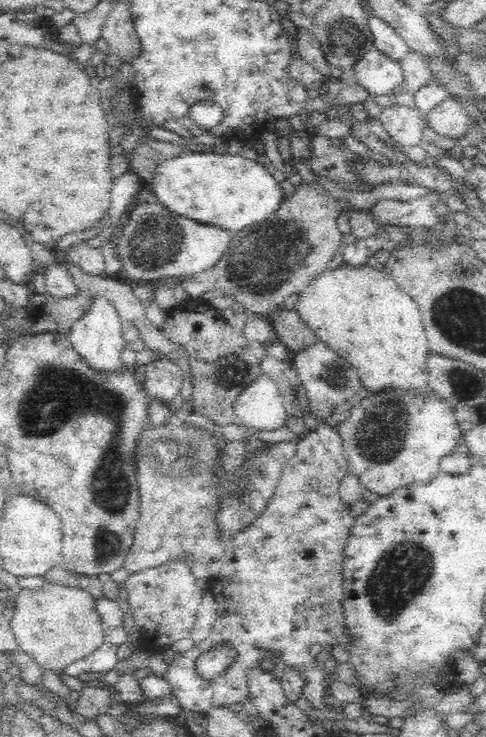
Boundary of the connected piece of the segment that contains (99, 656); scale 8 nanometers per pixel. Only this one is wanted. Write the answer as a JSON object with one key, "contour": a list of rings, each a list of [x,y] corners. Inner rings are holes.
{"contour":[[[108,637],[107,641],[96,651],[96,654],[72,664],[65,670],[65,673],[72,677],[90,679],[92,676],[112,672],[120,664],[118,648],[120,648],[120,644],[112,642]]]}

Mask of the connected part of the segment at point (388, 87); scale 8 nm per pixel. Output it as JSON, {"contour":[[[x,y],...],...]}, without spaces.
{"contour":[[[376,48],[367,50],[352,68],[357,82],[365,86],[373,96],[392,95],[403,82],[401,63]]]}

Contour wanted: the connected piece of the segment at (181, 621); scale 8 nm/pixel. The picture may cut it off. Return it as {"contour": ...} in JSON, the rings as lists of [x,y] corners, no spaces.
{"contour":[[[178,561],[131,573],[123,584],[125,598],[131,606],[136,624],[144,626],[144,636],[140,640],[142,648],[160,652],[160,648],[165,644],[171,645],[181,638],[190,636],[205,595],[205,586],[192,575],[190,564]]]}

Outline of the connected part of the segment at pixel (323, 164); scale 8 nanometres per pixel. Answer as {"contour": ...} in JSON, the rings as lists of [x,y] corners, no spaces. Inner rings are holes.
{"contour":[[[312,134],[312,146],[314,154],[310,160],[311,169],[320,175],[327,177],[328,181],[337,178],[356,179],[350,171],[350,160],[354,160],[356,155],[340,139],[326,138],[322,135]]]}

